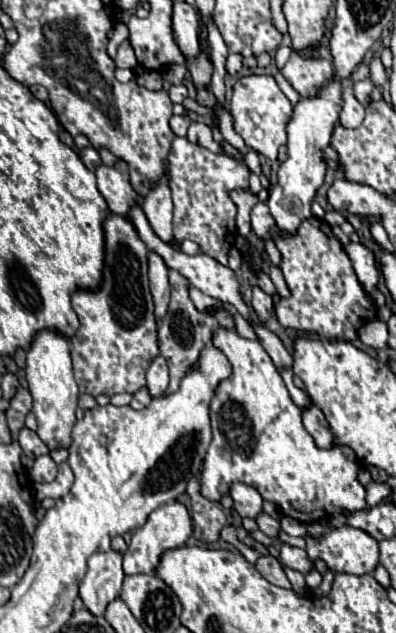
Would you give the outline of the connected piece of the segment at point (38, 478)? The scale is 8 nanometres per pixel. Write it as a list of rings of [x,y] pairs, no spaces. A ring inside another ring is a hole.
[[[49,454],[35,458],[35,466],[31,470],[33,482],[53,482],[55,474],[57,474],[57,464]]]

